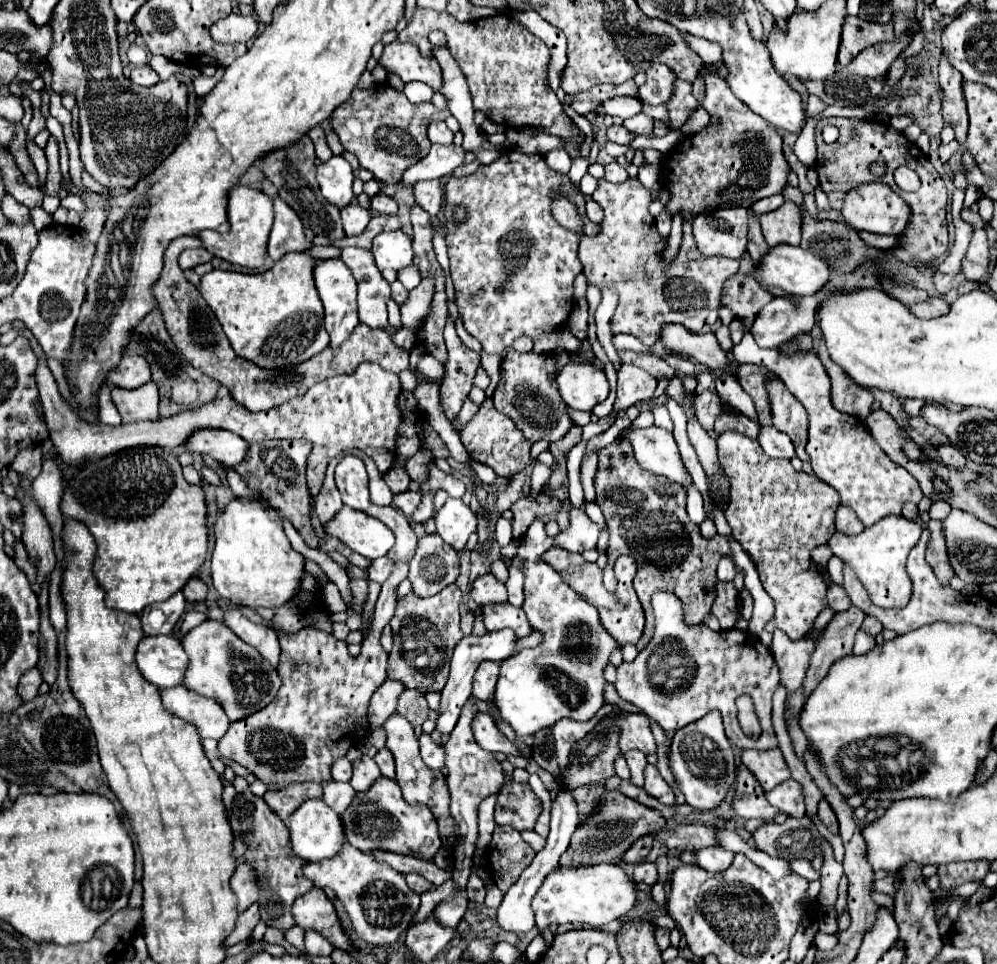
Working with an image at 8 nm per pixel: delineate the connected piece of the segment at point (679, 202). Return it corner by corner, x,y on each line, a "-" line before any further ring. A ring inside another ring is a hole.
706,65
700,69
700,77
704,77
706,83
702,107
710,113
712,121
720,123
720,131
690,135
666,153
664,167
660,165
662,187
672,195
668,209
670,213
680,211
686,219
706,209
734,207
740,205
738,201
750,201
752,205
758,199
780,193
790,171
782,155
780,135
768,127
762,117
746,109
746,105
742,105
742,101
728,89
726,81
710,73

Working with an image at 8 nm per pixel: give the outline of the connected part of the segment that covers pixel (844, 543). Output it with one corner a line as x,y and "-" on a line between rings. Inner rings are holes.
890,515
880,519
872,527
866,527
856,537
834,533
834,537
828,541
828,547
836,557
844,561
844,565
848,565
856,573
874,605
882,609
898,609
906,607
906,603
910,601
910,577
906,575
906,557
908,551
918,543
920,533
920,523

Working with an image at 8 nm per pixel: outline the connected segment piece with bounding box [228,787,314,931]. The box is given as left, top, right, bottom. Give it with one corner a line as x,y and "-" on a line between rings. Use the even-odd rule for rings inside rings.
250,787
236,795
232,801
232,807
228,809
228,821
234,831
234,837
242,839
248,849
244,853
244,861
256,871
256,885
260,889
260,919
266,925
272,925
276,929
290,929
294,925
292,917
292,903
298,895
312,889
312,881
308,881
302,875
302,859
294,857
290,853
290,839
286,833
286,823
268,807
268,803
262,797
256,797

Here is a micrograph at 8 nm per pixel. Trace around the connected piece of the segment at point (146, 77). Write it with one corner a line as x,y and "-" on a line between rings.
142,65
142,67
134,67
132,69
132,77
130,77
136,85
144,85
144,87
152,87
160,81
160,75
150,67
150,65

